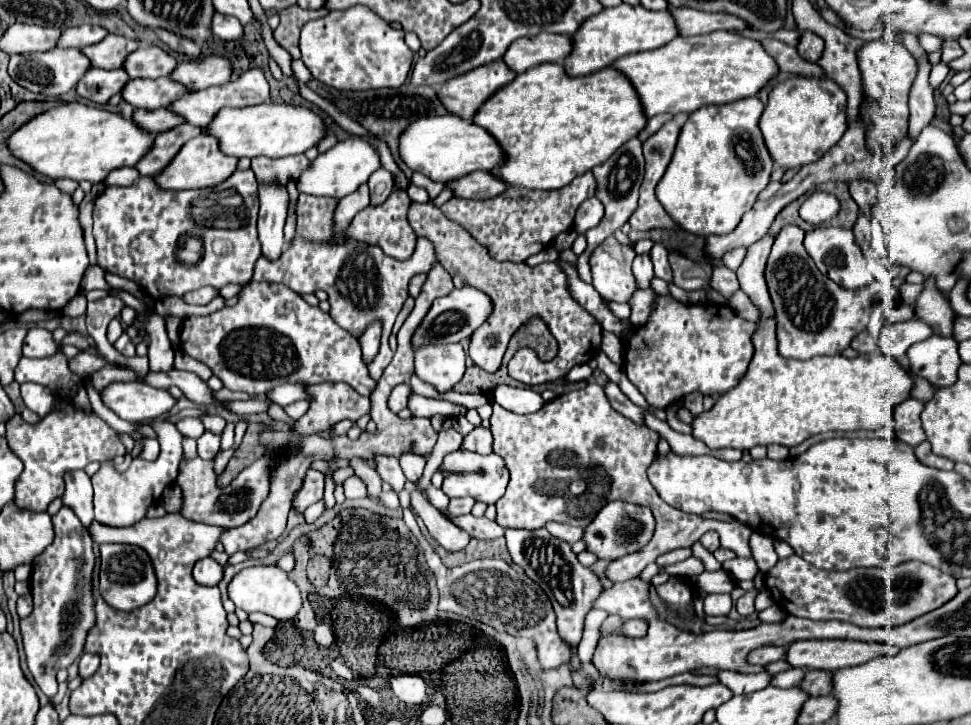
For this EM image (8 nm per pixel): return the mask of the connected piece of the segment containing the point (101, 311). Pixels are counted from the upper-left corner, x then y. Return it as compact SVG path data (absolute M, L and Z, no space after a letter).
M108 294L106 298L102 300L96 300L96 302L88 302L88 312L86 312L86 328L88 328L88 334L94 338L96 346L98 346L98 352L108 360L108 362L114 362L114 360L124 360L124 356L108 342L106 338L106 328L110 324L112 318L120 316L122 308L126 304L114 296L114 294Z

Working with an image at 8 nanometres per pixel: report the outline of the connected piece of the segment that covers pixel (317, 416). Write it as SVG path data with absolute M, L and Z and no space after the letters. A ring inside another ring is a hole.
M316 384L308 388L308 394L312 394L310 410L292 430L298 436L330 432L340 420L358 420L370 412L370 400L354 392L348 384Z

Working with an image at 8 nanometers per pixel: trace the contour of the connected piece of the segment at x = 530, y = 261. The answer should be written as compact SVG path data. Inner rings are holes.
M549 247L542 250L542 252L539 252L538 254L530 256L525 263L531 267L534 267L545 262L556 262L558 258L559 252L553 247Z

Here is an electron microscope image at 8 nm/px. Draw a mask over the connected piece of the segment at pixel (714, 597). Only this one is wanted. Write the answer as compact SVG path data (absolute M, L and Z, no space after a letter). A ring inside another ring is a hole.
M708 594L706 596L706 614L728 616L730 608L732 608L730 594Z

